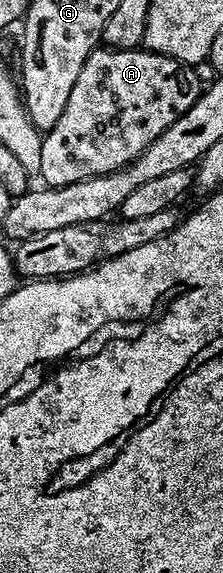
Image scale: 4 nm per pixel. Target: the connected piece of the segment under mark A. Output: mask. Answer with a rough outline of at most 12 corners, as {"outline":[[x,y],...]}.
{"outline":[[96,47],[38,176],[125,167],[199,97],[194,68]]}

